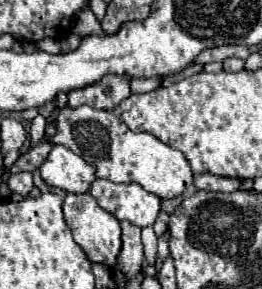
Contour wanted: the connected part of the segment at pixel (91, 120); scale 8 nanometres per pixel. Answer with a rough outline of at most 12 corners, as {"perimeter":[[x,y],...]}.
{"perimeter":[[58,110],[54,144],[98,178],[162,200],[194,184],[186,156],[108,110]]}

